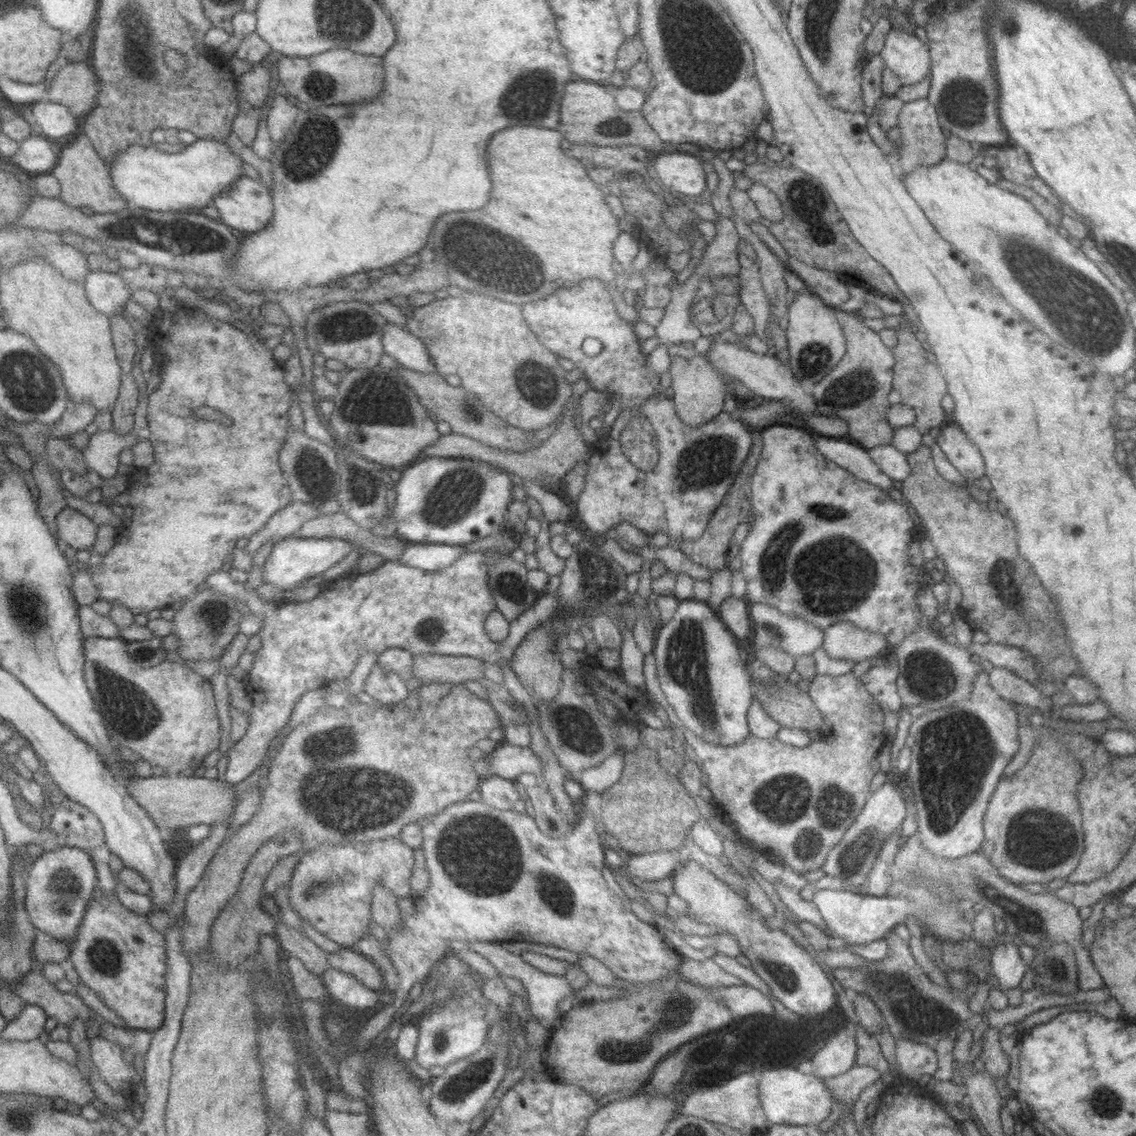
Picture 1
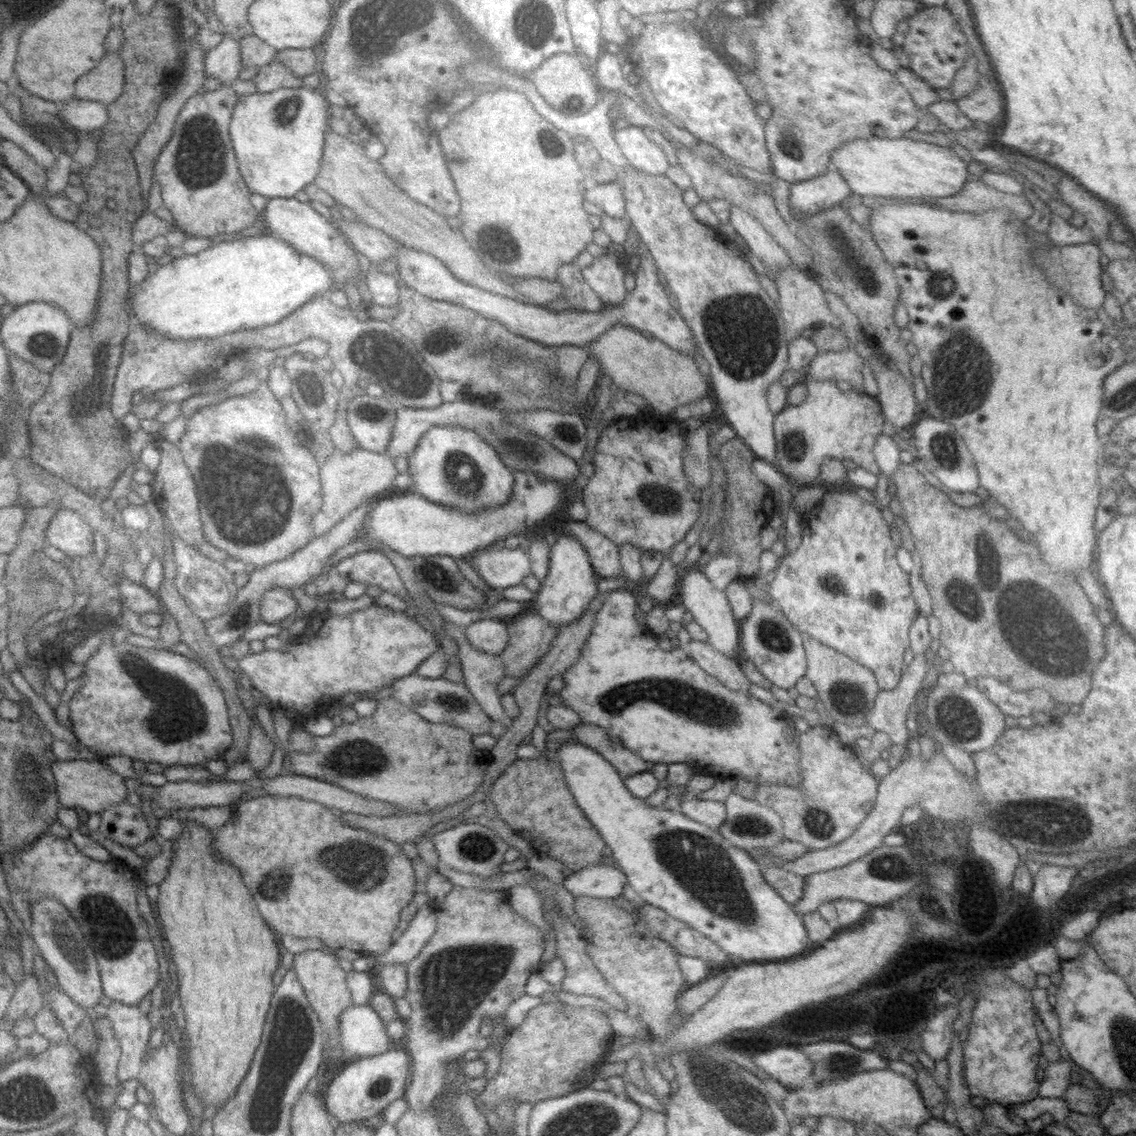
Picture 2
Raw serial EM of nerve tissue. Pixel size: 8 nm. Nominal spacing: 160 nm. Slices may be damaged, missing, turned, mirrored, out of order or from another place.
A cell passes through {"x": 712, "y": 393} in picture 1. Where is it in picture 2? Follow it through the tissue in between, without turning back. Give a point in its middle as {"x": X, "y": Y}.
{"x": 665, "y": 377}

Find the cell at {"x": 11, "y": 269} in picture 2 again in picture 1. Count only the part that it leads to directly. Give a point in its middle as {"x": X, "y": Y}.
{"x": 34, "y": 301}

